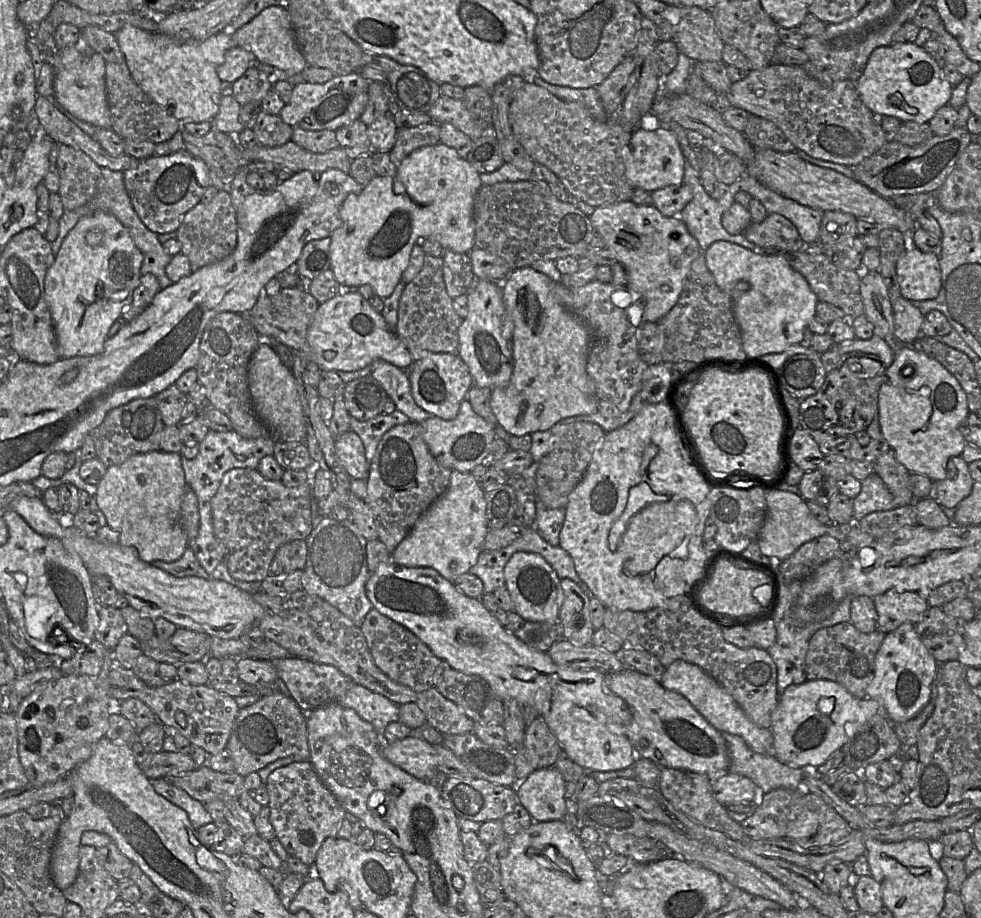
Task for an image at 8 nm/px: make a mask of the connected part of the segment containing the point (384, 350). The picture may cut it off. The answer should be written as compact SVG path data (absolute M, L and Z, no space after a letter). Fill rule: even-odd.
M341 292L320 303L307 331L306 356L322 370L356 371L381 359L410 370L414 358L404 342L359 292Z

